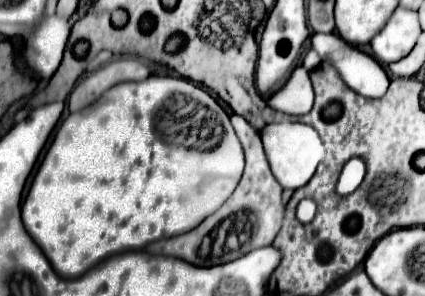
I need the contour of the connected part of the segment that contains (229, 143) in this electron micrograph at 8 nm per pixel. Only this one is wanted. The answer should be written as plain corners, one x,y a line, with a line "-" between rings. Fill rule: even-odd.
150,75
138,83
118,83
108,89
96,103
88,105
84,111
70,113
58,127
50,149
40,163
26,201
22,205
22,223
36,245
44,251
54,271
60,277
80,277
102,259
142,249
144,245
174,237
196,229
206,217
214,215
218,207
226,203
230,193
238,187
244,171
244,149
238,141
234,127
230,125
228,113
210,97
202,87
194,85
182,77
158,77
-
174,93
186,93
194,97
208,109
220,115
224,127
224,139
218,147
210,151
182,149
174,143
164,143
154,133
154,113
162,103

